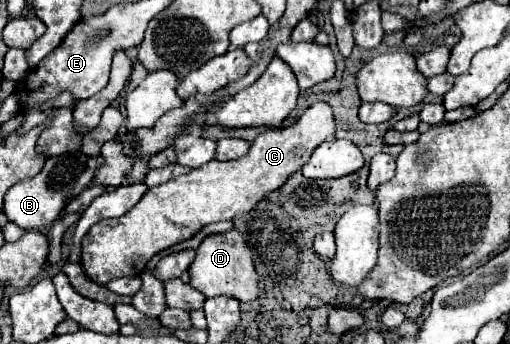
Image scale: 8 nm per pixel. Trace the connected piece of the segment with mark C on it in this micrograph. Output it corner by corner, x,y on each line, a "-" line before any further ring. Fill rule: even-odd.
314,103
292,127
258,135
244,157
236,161
210,161
186,175
148,189
126,215
104,219
86,233
82,243
82,267
86,275
98,285
106,285
114,277
140,275
158,251
190,239
204,225
248,213
268,191
284,185
334,131
336,125
330,105

